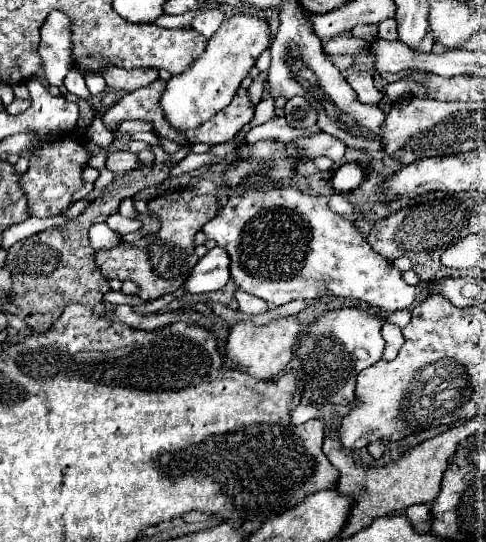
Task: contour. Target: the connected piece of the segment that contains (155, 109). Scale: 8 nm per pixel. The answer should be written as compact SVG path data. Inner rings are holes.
M156 79L154 83L150 83L148 87L136 89L128 95L124 95L114 107L122 107L116 109L114 113L110 113L110 109L104 113L104 125L118 125L124 119L144 119L150 121L156 129L158 137L170 139L170 141L178 141L178 133L174 129L168 129L168 125L164 125L164 117L160 117L160 93L164 91L164 81Z

